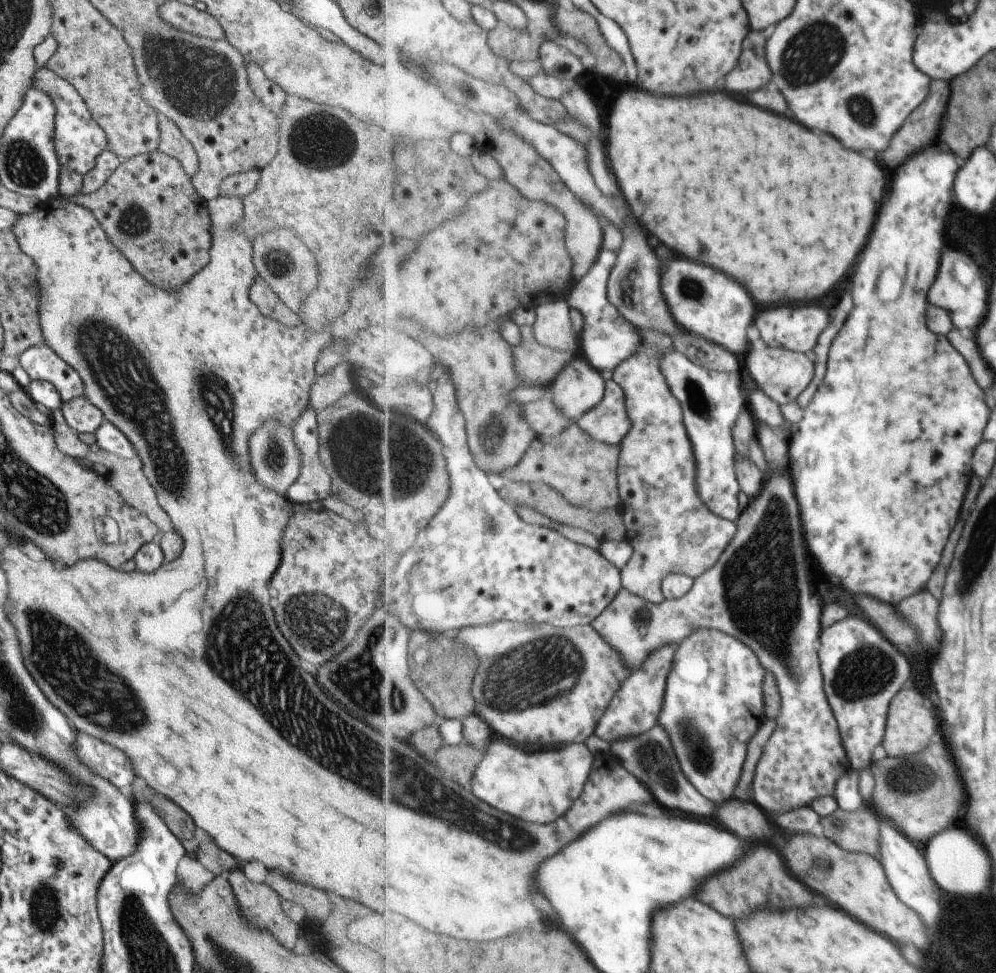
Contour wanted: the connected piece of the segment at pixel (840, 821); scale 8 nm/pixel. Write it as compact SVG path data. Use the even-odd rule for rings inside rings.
M864 806L855 812L840 808L832 817L822 818L821 825L825 837L844 850L879 857L881 820L872 807Z

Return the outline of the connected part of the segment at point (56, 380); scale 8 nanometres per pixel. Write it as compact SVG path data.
M43 342L25 348L16 360L29 379L51 384L57 390L62 404L71 398L83 397L81 378Z

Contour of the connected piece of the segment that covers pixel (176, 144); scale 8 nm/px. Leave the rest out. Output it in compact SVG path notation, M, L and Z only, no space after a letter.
M158 118L159 142L157 151L175 158L181 164L183 171L191 176L197 172L197 158L192 146L183 138L177 126L169 119Z

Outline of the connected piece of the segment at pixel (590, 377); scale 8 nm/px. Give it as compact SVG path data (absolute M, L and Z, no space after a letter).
M580 355L560 373L551 385L550 396L565 418L578 422L581 416L601 403L607 382L600 373Z

